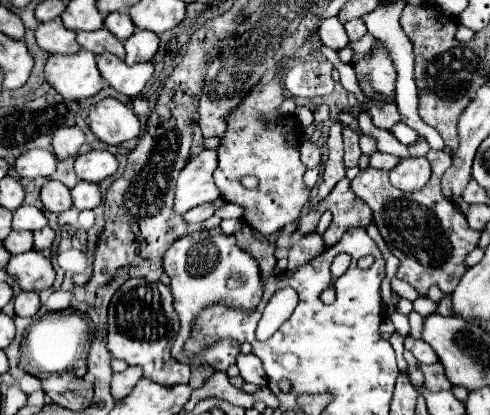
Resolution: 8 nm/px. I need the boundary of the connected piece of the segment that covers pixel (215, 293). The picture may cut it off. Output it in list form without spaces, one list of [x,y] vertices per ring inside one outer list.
[[[221,228],[199,230],[191,236],[183,236],[169,246],[163,256],[163,268],[171,278],[171,294],[173,294],[173,308],[179,316],[180,329],[175,344],[173,344],[173,358],[181,360],[189,366],[199,366],[203,362],[211,364],[215,370],[225,372],[239,354],[237,340],[219,340],[217,344],[205,348],[197,356],[185,356],[185,340],[191,336],[191,328],[199,312],[209,308],[209,304],[229,304],[229,308],[245,308],[251,312],[263,296],[261,274],[253,256],[237,248],[235,236],[225,234]]]

